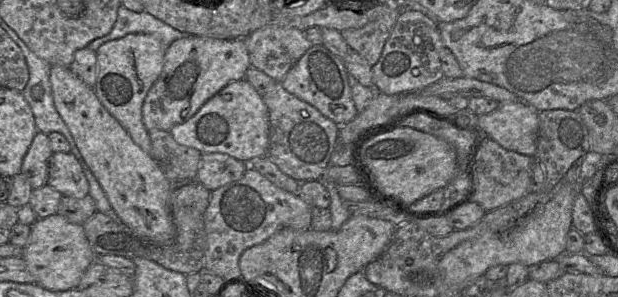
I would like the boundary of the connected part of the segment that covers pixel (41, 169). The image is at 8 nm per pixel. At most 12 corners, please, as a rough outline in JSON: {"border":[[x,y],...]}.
{"border":[[37,132],[21,166],[33,190],[47,185],[52,154]]}

